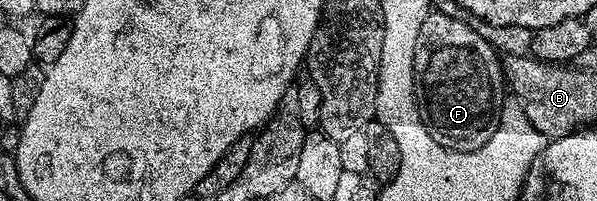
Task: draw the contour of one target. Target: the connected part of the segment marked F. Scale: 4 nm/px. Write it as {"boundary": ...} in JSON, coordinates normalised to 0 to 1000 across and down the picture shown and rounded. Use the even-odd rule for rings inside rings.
{"boundary":[[[707,189],[693,219],[697,507],[704,522],[704,592],[735,726],[787,756],[807,736],[838,612],[838,537],[848,483],[841,289],[812,189],[807,199],[807,219],[814,219],[811,239],[784,219],[791,199],[771,219],[764,219],[767,199],[754,209],[724,199],[710,249],[704,249]]]}

